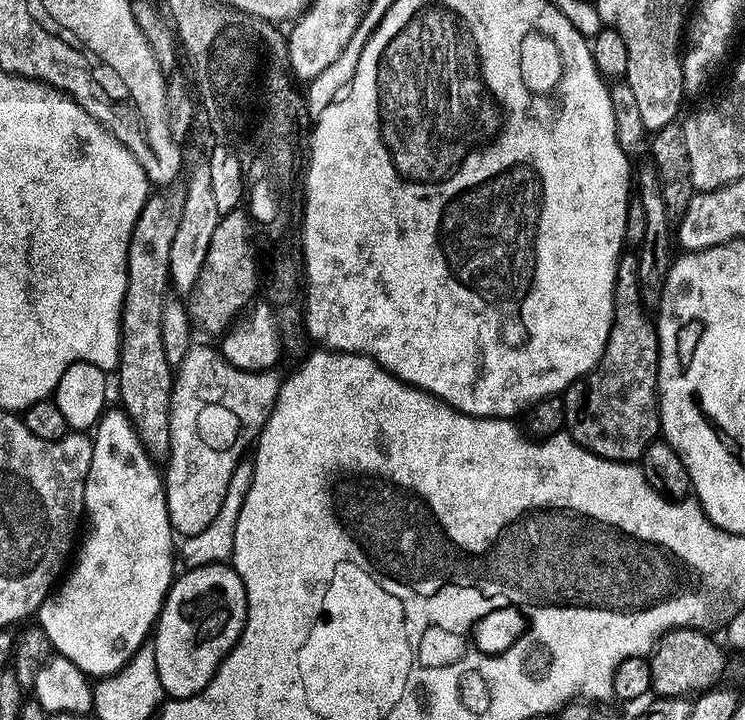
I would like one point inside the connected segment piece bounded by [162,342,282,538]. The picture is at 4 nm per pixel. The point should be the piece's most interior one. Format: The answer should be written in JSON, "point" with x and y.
{"point":[217,412]}

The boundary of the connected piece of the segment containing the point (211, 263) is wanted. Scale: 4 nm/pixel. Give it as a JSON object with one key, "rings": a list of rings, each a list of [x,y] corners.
{"rings":[[[247,211],[225,212],[210,238],[210,248],[206,250],[206,260],[202,262],[198,282],[186,296],[186,311],[191,323],[199,331],[201,328],[204,332],[223,333],[253,303],[256,284],[258,288],[254,225]]]}

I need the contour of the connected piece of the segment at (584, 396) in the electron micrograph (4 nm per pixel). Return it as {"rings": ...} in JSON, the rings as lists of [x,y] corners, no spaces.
{"rings":[[[621,255],[620,264],[616,267],[616,285],[612,295],[612,329],[604,353],[600,355],[596,367],[583,377],[582,383],[565,391],[562,399],[566,431],[576,443],[582,445],[587,452],[602,457],[603,460],[636,462],[639,461],[648,444],[661,435],[656,390],[660,347],[653,317],[646,311],[643,298],[640,296],[637,257],[628,255]]]}

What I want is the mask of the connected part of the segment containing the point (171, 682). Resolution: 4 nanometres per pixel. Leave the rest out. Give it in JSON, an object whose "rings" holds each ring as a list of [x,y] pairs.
{"rings":[[[231,563],[207,564],[188,568],[181,576],[179,573],[168,587],[160,616],[156,619],[154,635],[150,640],[150,647],[154,650],[154,662],[158,662],[158,678],[162,678],[165,697],[181,700],[202,691],[226,658],[228,651],[238,642],[247,617],[246,588],[242,586],[242,578],[238,578]]]}

